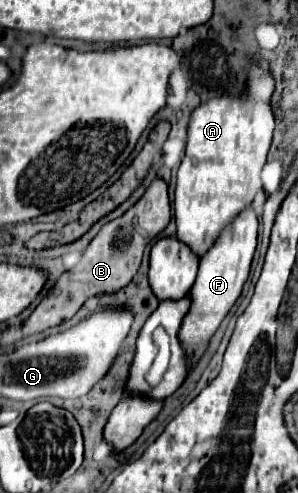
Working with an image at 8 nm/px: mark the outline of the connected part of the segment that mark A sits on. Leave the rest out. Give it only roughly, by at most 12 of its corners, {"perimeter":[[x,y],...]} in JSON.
{"perimeter":[[274,81],[190,117],[178,241],[204,257],[262,191]]}

